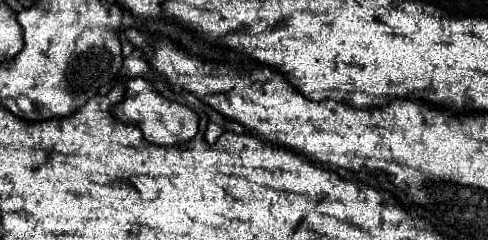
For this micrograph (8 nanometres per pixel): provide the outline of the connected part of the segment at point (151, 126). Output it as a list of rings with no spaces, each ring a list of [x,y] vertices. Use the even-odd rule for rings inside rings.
[[[129,78],[125,82],[125,98],[115,110],[115,116],[121,122],[131,122],[139,126],[147,142],[153,142],[159,146],[173,146],[179,142],[189,142],[197,134],[197,126],[199,126],[199,118],[193,110],[189,110],[187,106],[179,102],[161,97],[159,92],[155,92],[153,84],[143,78]]]

